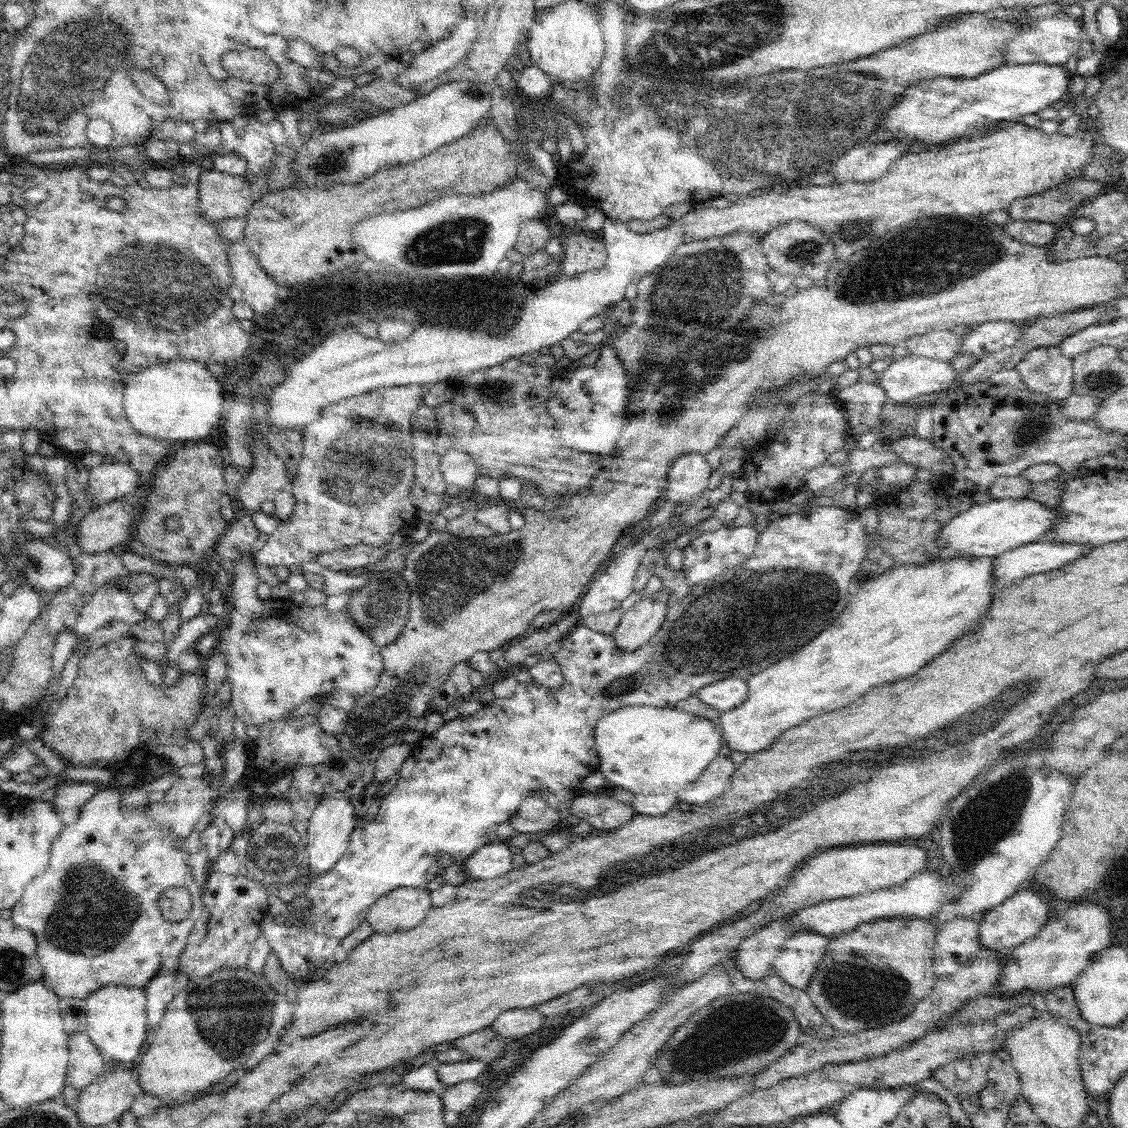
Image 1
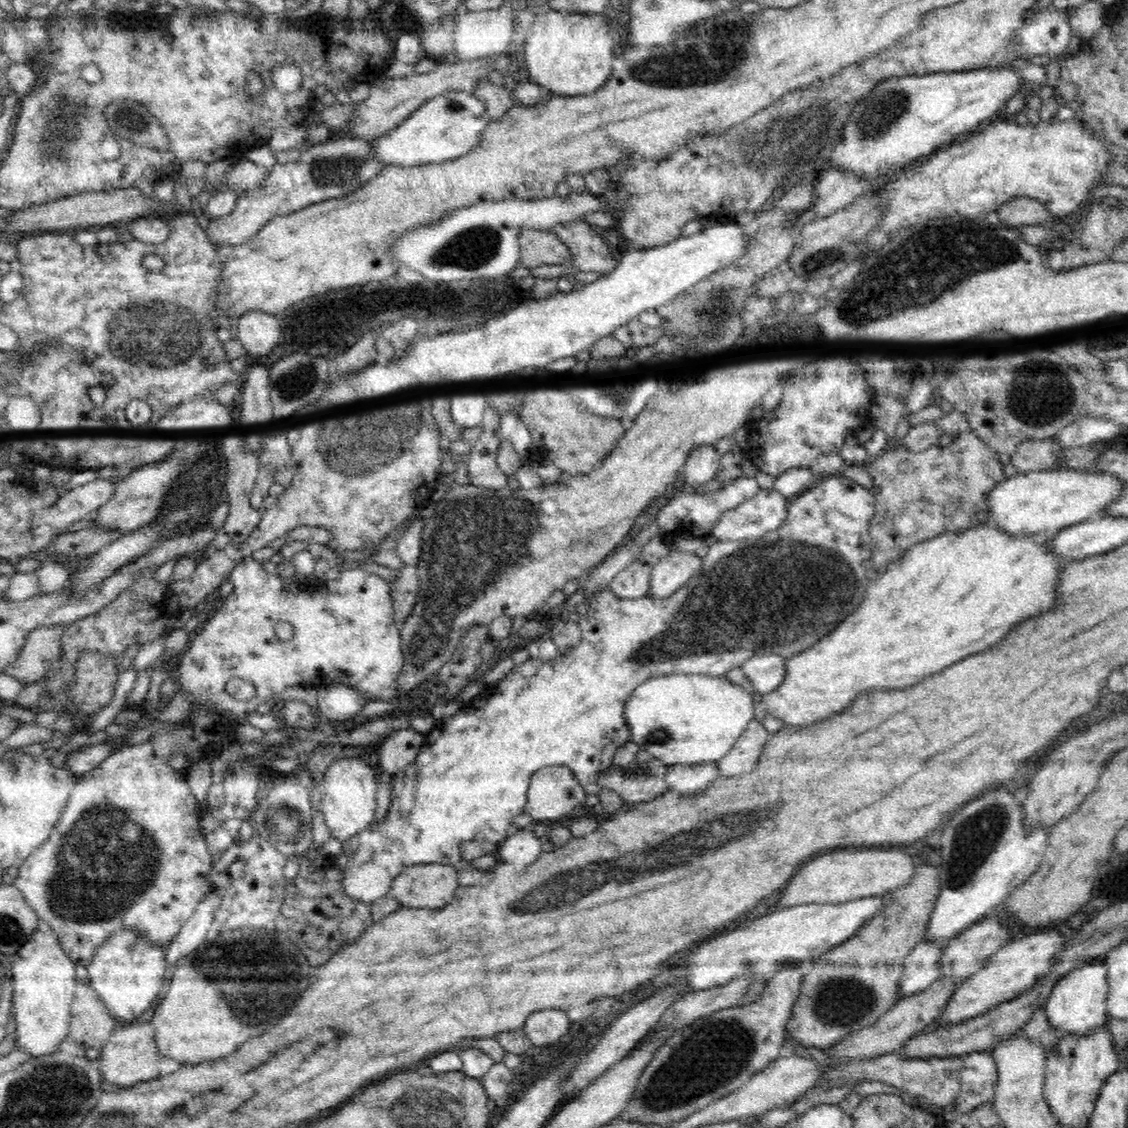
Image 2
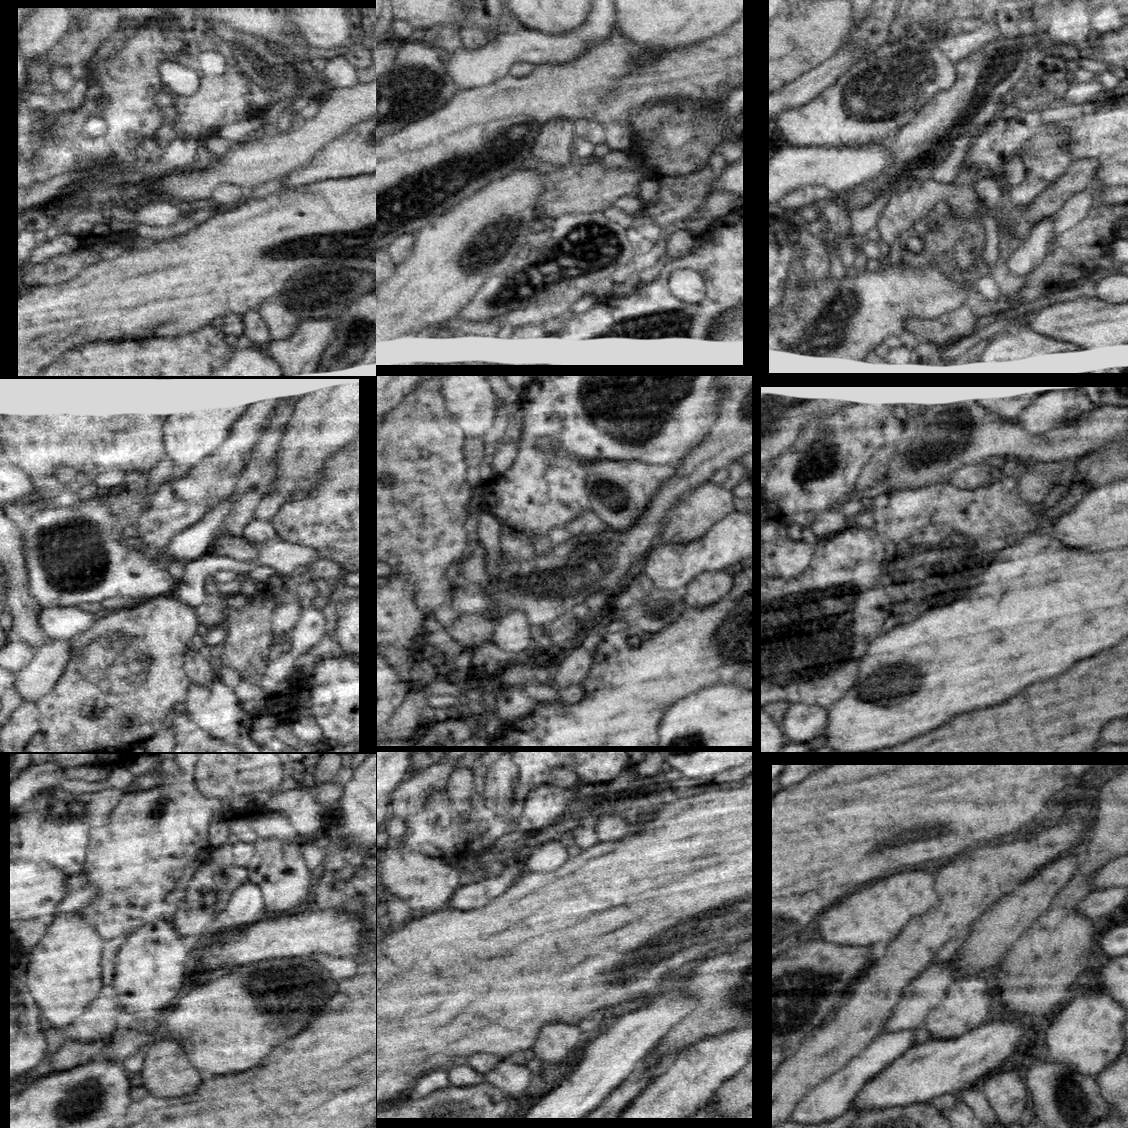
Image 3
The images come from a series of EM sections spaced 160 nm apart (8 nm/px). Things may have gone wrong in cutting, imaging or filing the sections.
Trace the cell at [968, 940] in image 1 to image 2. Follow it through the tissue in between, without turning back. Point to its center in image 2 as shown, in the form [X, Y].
[922, 968]

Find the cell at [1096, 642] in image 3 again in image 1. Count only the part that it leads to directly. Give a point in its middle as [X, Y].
[900, 621]

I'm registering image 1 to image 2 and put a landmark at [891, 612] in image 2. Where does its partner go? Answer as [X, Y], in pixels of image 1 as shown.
[870, 626]

